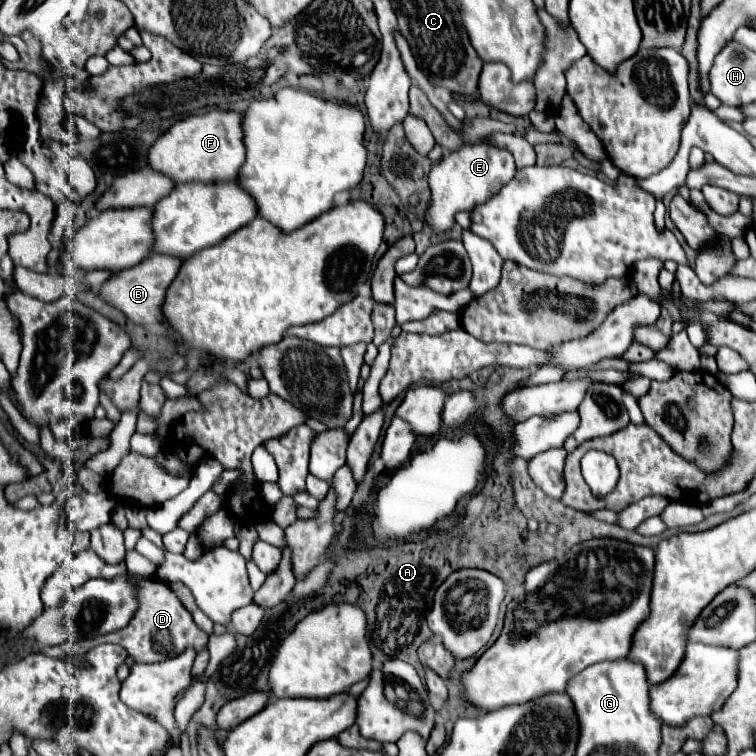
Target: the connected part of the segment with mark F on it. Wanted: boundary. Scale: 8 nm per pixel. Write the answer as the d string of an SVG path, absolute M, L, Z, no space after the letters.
M211 110L193 114L175 122L149 150L149 166L169 174L177 184L185 182L219 182L237 178L245 162L243 112Z

